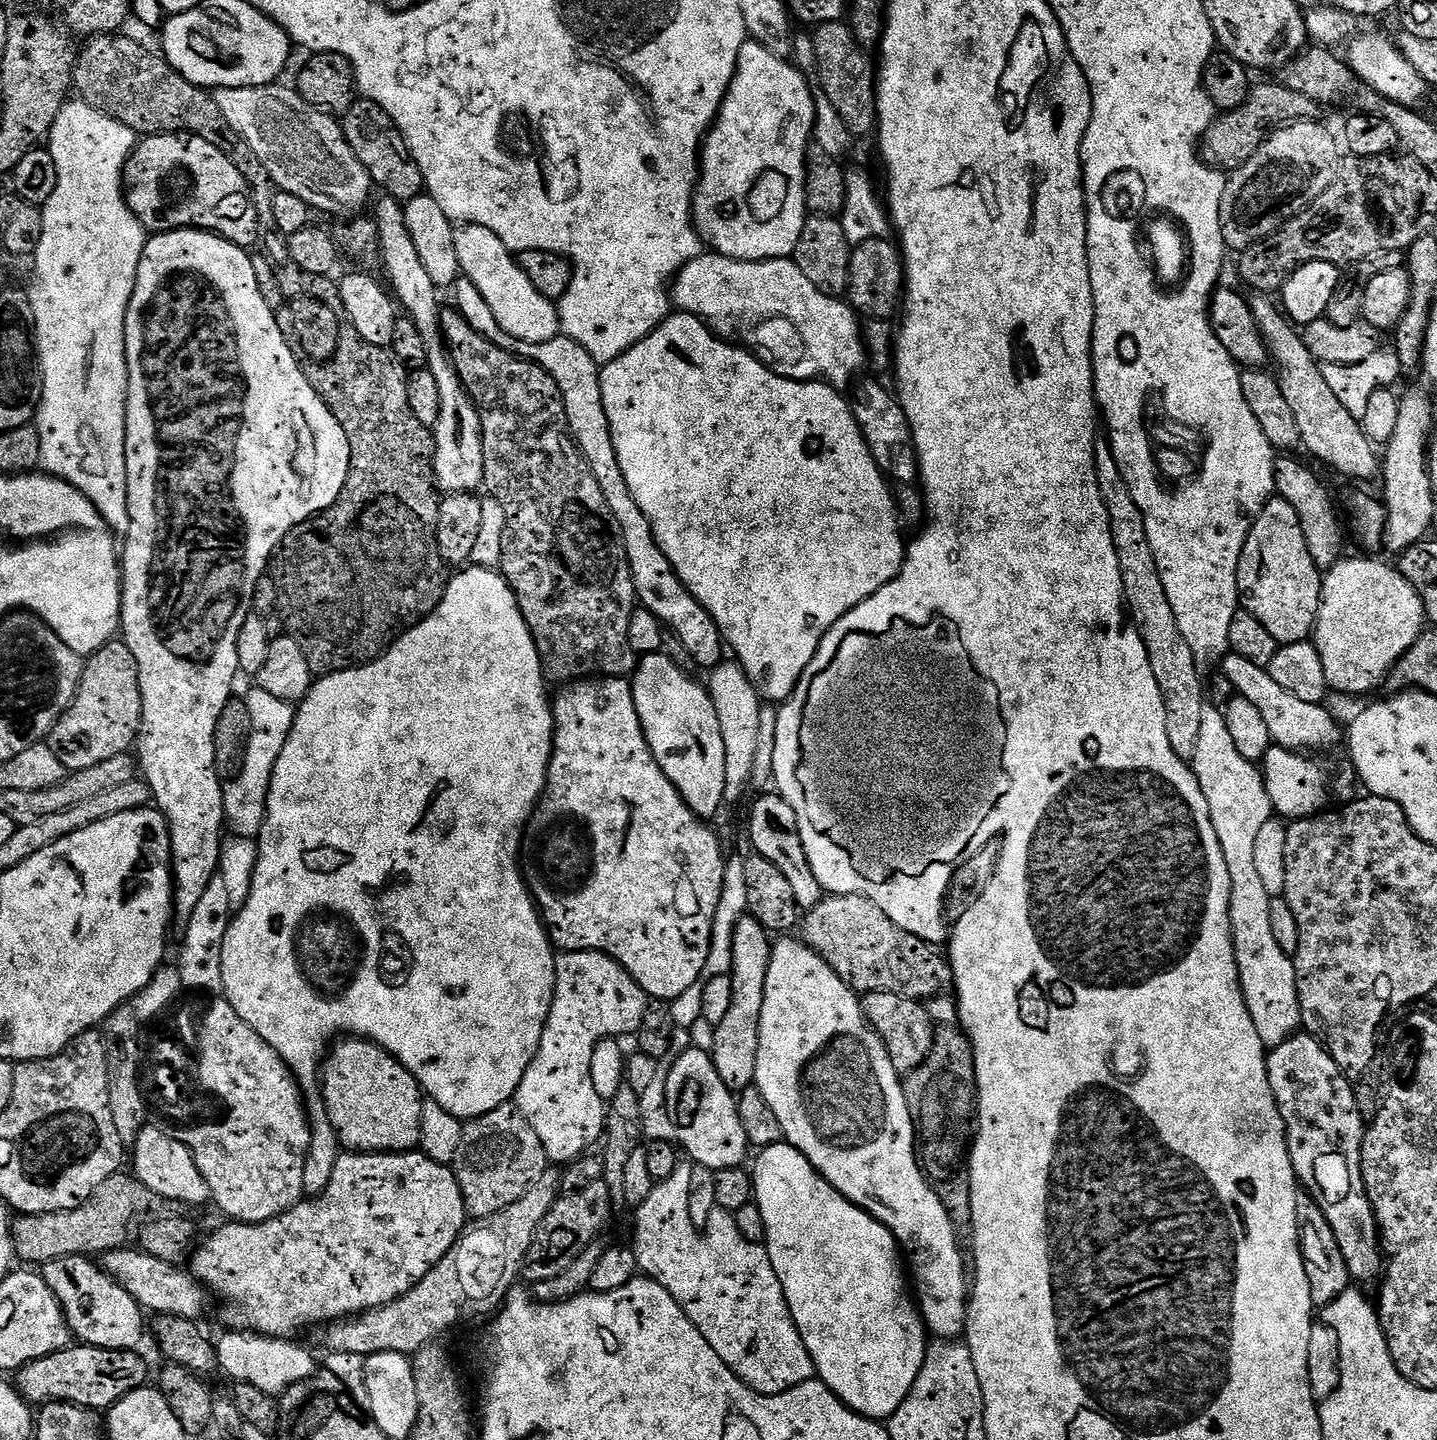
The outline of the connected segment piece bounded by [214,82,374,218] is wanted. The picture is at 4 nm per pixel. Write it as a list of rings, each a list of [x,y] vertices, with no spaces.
[[[277,82],[257,88],[217,88],[214,99],[229,128],[245,140],[258,158],[262,158],[262,166],[266,166],[268,176],[279,191],[298,194],[298,198],[302,198],[309,208],[317,213],[329,212],[332,216],[340,216],[336,218],[352,218],[363,213],[368,195],[374,192],[374,185],[366,166],[362,166],[354,150],[350,150],[341,121],[321,108],[310,106],[310,102],[301,98],[295,87],[283,88],[282,85]]]

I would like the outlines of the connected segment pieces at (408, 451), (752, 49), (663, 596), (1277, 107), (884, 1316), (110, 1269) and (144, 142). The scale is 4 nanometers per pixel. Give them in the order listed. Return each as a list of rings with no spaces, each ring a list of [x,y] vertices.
[[[349,334],[339,345],[339,355],[332,368],[312,368],[316,376],[312,376],[310,386],[324,399],[326,406],[338,418],[342,430],[346,430],[346,438],[350,442],[350,470],[346,478],[346,486],[342,494],[325,512],[313,516],[311,520],[302,522],[276,549],[270,561],[270,577],[276,587],[276,606],[280,621],[284,624],[284,631],[298,646],[302,646],[302,654],[306,654],[306,662],[310,662],[310,670],[317,677],[328,676],[331,672],[345,672],[347,668],[367,666],[373,661],[381,659],[401,636],[407,636],[411,628],[419,628],[424,621],[437,611],[442,598],[448,589],[450,579],[449,569],[440,556],[436,541],[436,523],[438,510],[442,499],[436,487],[436,478],[432,475],[432,456],[436,452],[436,438],[431,428],[424,428],[418,418],[414,418],[414,410],[408,405],[408,377],[409,369],[402,362],[398,362],[391,351],[370,346],[360,336]]]
[[[746,42],[738,54],[736,73],[730,82],[727,94],[716,115],[716,122],[708,129],[702,145],[702,159],[698,173],[698,183],[694,189],[692,198],[692,218],[696,231],[700,233],[700,239],[705,245],[708,244],[713,253],[734,258],[735,260],[787,260],[795,253],[798,246],[798,238],[802,238],[802,230],[806,219],[806,207],[804,196],[805,160],[807,158],[812,123],[814,122],[814,104],[812,102],[812,89],[808,87],[804,75],[796,67],[795,63],[789,62],[783,56],[770,54],[764,46],[755,42]]]
[[[463,278],[457,279],[454,285],[454,293],[455,292],[455,311],[459,312],[461,316],[464,316],[466,322],[470,322],[470,326],[474,326],[474,330],[478,330],[478,334],[482,334],[487,340],[497,344],[498,347],[504,348],[508,352],[513,352],[515,356],[530,360],[533,364],[542,366],[542,370],[546,370],[550,374],[550,378],[554,378],[554,382],[558,382],[558,390],[562,394],[564,405],[566,406],[568,430],[572,433],[572,438],[576,442],[576,447],[580,450],[581,457],[588,464],[588,469],[594,474],[598,486],[602,486],[602,498],[606,498],[606,506],[610,506],[610,510],[616,519],[616,526],[624,545],[624,553],[626,554],[628,565],[630,566],[630,574],[634,582],[637,601],[639,601],[646,610],[650,610],[650,614],[657,616],[661,624],[664,625],[665,629],[667,629],[671,635],[673,632],[673,634],[680,639],[681,646],[684,647],[705,670],[717,668],[726,656],[724,638],[720,635],[714,618],[710,618],[708,611],[694,599],[690,594],[690,590],[686,590],[686,586],[678,578],[674,566],[666,558],[666,554],[662,554],[662,550],[654,538],[652,524],[646,518],[646,514],[642,514],[642,510],[638,510],[638,502],[634,502],[634,494],[630,494],[630,486],[626,486],[626,474],[622,474],[622,466],[618,466],[618,454],[614,450],[614,442],[610,434],[610,422],[606,418],[606,406],[602,402],[602,386],[600,385],[601,365],[596,364],[594,358],[590,354],[586,354],[586,350],[582,346],[578,346],[576,340],[569,340],[568,337],[563,334],[556,336],[545,344],[531,344],[530,342],[514,340],[510,334],[506,334],[506,330],[502,330],[502,326],[498,326],[498,322],[494,322],[494,318],[490,314],[490,306],[486,306],[486,298],[482,298],[482,294],[478,294],[478,286],[474,286],[474,282]]]
[[[1282,82],[1260,84],[1257,88],[1255,85],[1238,110],[1217,115],[1213,120],[1202,141],[1202,159],[1217,170],[1235,170],[1254,158],[1256,151],[1278,126],[1294,124],[1298,120],[1319,121],[1320,112],[1321,105],[1306,98],[1306,94],[1298,94],[1298,90],[1290,90]]]
[[[781,1142],[772,1144],[769,1148],[759,1149],[756,1169],[751,1169],[754,1202],[762,1210],[762,1222],[766,1222],[764,1239],[770,1254],[770,1262],[774,1266],[774,1274],[778,1274],[778,1282],[782,1282],[782,1290],[786,1294],[786,1302],[790,1306],[790,1314],[794,1318],[794,1326],[798,1326],[798,1334],[802,1334],[802,1342],[810,1354],[816,1367],[816,1376],[824,1385],[840,1399],[841,1404],[857,1412],[859,1416],[866,1416],[877,1422],[887,1421],[906,1402],[918,1374],[922,1370],[924,1360],[928,1357],[930,1343],[929,1333],[924,1326],[924,1317],[910,1291],[909,1281],[906,1279],[906,1264],[903,1259],[896,1260],[898,1245],[896,1235],[882,1222],[878,1222],[866,1210],[849,1202],[838,1189],[825,1180],[817,1172],[816,1167],[809,1162],[793,1144]]]
[[[136,1246],[111,1248],[109,1252],[103,1253],[102,1267],[104,1273],[114,1278],[114,1282],[118,1282],[118,1286],[122,1286],[122,1290],[126,1290],[126,1294],[130,1294],[134,1302],[138,1302],[141,1309],[148,1314],[199,1321],[204,1307],[207,1306],[208,1300],[210,1301],[204,1285],[191,1271],[170,1262],[162,1262],[162,1258],[154,1258]]]
[[[145,136],[124,163],[124,196],[145,233],[201,228],[245,250],[256,240],[256,204],[238,166],[218,146],[200,136]]]

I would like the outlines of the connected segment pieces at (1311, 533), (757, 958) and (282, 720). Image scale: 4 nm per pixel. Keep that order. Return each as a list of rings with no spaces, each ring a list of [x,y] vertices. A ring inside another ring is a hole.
[[[1280,454],[1277,455],[1276,458],[1276,465],[1274,466],[1274,482],[1276,483],[1276,491],[1275,495],[1279,497],[1281,500],[1285,500],[1286,502],[1290,502],[1290,506],[1294,506],[1295,512],[1298,513],[1298,522],[1302,522],[1302,534],[1306,538],[1306,550],[1310,550],[1310,558],[1314,558],[1314,566],[1321,574],[1329,572],[1330,569],[1332,569],[1333,566],[1335,566],[1338,561],[1341,560],[1341,558],[1345,555],[1344,552],[1344,530],[1346,534],[1346,528],[1344,525],[1344,528],[1342,525],[1340,525],[1340,516],[1338,513],[1336,513],[1336,504],[1334,501],[1332,501],[1332,496],[1330,493],[1328,493],[1328,488],[1326,485],[1323,484],[1322,481],[1319,480],[1318,477],[1315,476],[1314,473],[1311,472],[1310,469],[1307,468],[1306,465],[1303,464],[1300,460],[1295,460],[1295,455],[1292,454]]]
[[[751,914],[740,919],[734,930],[734,956],[730,973],[734,995],[730,998],[726,1018],[716,1025],[716,1032],[710,1038],[710,1055],[718,1070],[718,1078],[722,1078],[722,1082],[726,1082],[726,1086],[736,1094],[756,1083],[760,1019],[762,1002],[766,1002],[766,974],[772,957],[772,945],[768,931]]]
[[[252,686],[246,693],[250,710],[250,738],[244,764],[235,777],[224,784],[224,819],[236,838],[259,837],[268,813],[268,791],[278,762],[278,754],[288,746],[290,734],[296,727],[297,705],[291,700],[274,698],[266,690]]]

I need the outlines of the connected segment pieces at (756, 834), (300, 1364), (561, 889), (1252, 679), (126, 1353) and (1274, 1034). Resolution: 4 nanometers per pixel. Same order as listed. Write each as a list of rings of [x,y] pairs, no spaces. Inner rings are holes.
[[[779,794],[760,796],[752,804],[752,813],[748,816],[748,832],[752,835],[755,855],[766,858],[778,866],[778,871],[790,882],[794,890],[796,905],[802,910],[813,908],[822,899],[822,889],[818,878],[814,878],[814,870],[810,870],[810,862],[806,858],[806,850],[802,846],[802,838],[798,830],[798,818],[794,810]]]
[[[243,1330],[225,1331],[221,1340],[215,1341],[216,1362],[219,1371],[225,1372],[236,1384],[258,1386],[268,1396],[281,1397],[284,1391],[303,1380],[309,1380],[318,1371],[316,1360],[292,1340],[273,1340],[271,1336],[258,1336]]]
[[[585,678],[569,683],[551,701],[554,735],[552,738],[552,761],[548,763],[548,781],[544,795],[536,805],[532,819],[524,834],[522,845],[522,871],[524,882],[540,909],[540,919],[548,929],[548,938],[560,952],[605,952],[632,975],[634,982],[652,1000],[671,1002],[677,1000],[694,982],[704,975],[706,954],[710,954],[710,930],[714,926],[714,910],[718,910],[718,898],[722,894],[725,853],[719,835],[707,828],[705,821],[690,810],[678,790],[666,778],[658,766],[654,754],[644,737],[642,722],[634,706],[632,685],[624,678]]]
[[[1229,654],[1222,661],[1222,673],[1233,684],[1235,695],[1246,698],[1246,702],[1253,706],[1258,706],[1275,747],[1288,748],[1291,752],[1303,753],[1307,750],[1312,753],[1328,752],[1339,740],[1341,743],[1342,728],[1336,725],[1335,718],[1327,712],[1324,704],[1302,702],[1299,698],[1294,698],[1294,694],[1282,690],[1282,686],[1278,686],[1278,682],[1270,678],[1267,670],[1254,666],[1254,662]]]
[[[69,1346],[46,1358],[31,1360],[15,1373],[14,1383],[32,1406],[59,1402],[77,1404],[80,1408],[108,1410],[124,1396],[149,1383],[148,1364],[140,1354],[136,1350]]]
[[[1205,706],[1202,710],[1198,750],[1194,750],[1194,758],[1190,763],[1192,773],[1202,786],[1202,794],[1206,794],[1214,834],[1218,836],[1218,846],[1222,846],[1226,870],[1230,870],[1230,926],[1234,942],[1234,958],[1238,962],[1240,989],[1244,995],[1246,1010],[1250,1010],[1250,1018],[1254,1018],[1258,1038],[1262,1038],[1265,1049],[1271,1050],[1289,1040],[1302,1024],[1296,985],[1296,965],[1293,957],[1287,956],[1282,946],[1278,946],[1278,941],[1274,939],[1274,934],[1270,930],[1270,906],[1274,898],[1263,885],[1258,870],[1254,870],[1254,841],[1258,838],[1262,826],[1266,826],[1266,822],[1273,819],[1272,799],[1264,785],[1263,771],[1253,761],[1238,754],[1238,746],[1234,746],[1234,737],[1230,735],[1230,726],[1226,726],[1226,718],[1219,708]]]

